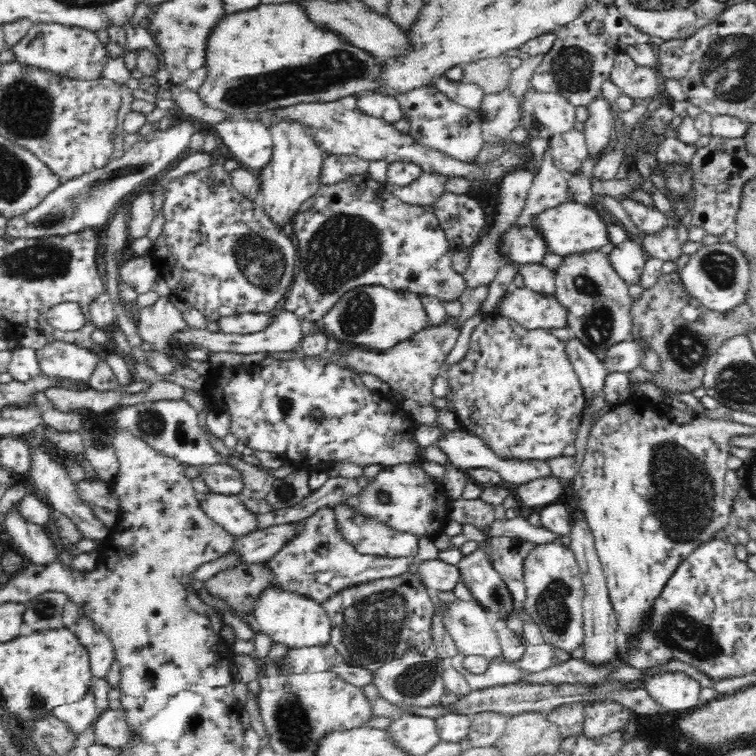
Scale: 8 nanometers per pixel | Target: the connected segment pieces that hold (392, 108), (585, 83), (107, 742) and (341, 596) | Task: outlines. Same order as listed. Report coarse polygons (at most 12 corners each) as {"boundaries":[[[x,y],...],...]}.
{"boundaries":[[[370,93],[358,100],[361,112],[403,126],[396,96]],[[595,1],[558,29],[531,86],[579,110],[622,48],[650,44]],[[122,708],[94,724],[95,744],[118,750],[134,744]],[[407,570],[320,604],[340,660],[372,672],[433,647]]]}

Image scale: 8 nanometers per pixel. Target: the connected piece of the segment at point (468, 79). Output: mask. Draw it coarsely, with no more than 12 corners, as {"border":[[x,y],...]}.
{"border":[[501,55],[463,65],[463,83],[484,94],[509,88],[512,69]]}

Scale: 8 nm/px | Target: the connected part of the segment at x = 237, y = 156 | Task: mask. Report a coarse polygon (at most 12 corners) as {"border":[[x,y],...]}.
{"border":[[255,117],[206,128],[221,150],[256,173],[270,162],[272,137]]}

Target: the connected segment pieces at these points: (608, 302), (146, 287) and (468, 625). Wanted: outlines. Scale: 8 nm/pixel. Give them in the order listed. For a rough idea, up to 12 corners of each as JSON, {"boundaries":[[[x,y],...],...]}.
{"boundaries":[[[607,251],[554,271],[567,328],[600,360],[630,337],[628,284]],[[133,256],[114,281],[138,294],[152,290],[158,276],[149,256]],[[476,601],[450,602],[442,625],[458,652],[502,654],[493,620]]]}

